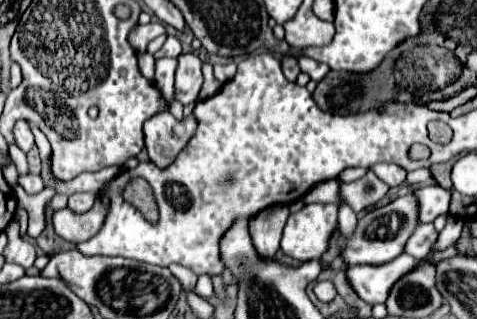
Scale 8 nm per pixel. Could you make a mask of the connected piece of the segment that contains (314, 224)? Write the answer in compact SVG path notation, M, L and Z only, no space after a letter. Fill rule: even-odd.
M307 204L289 216L281 244L289 246L289 254L301 262L321 258L339 228L339 208L335 204ZM299 230L299 234L297 234Z

